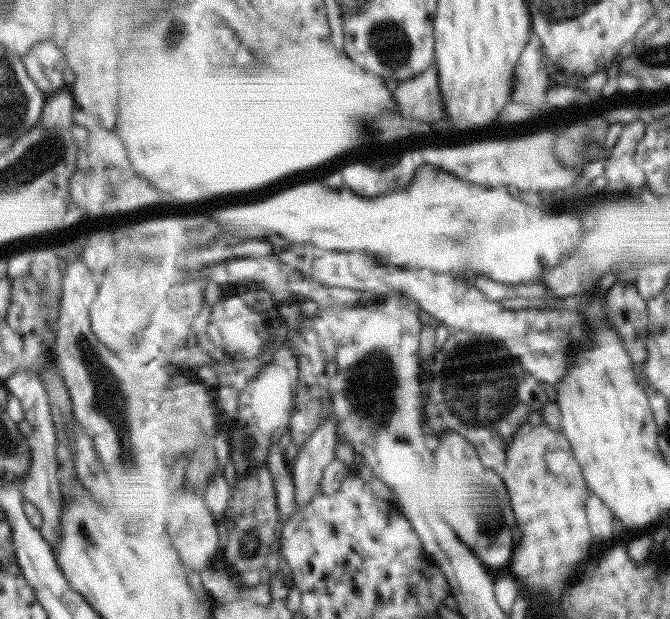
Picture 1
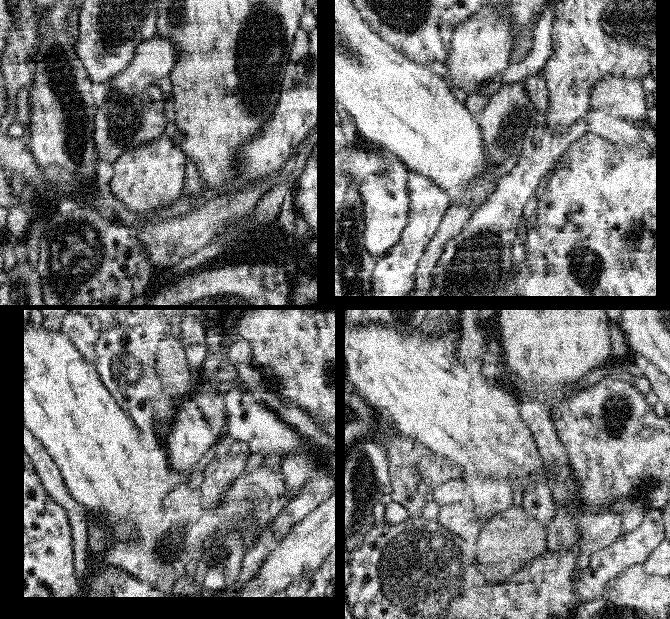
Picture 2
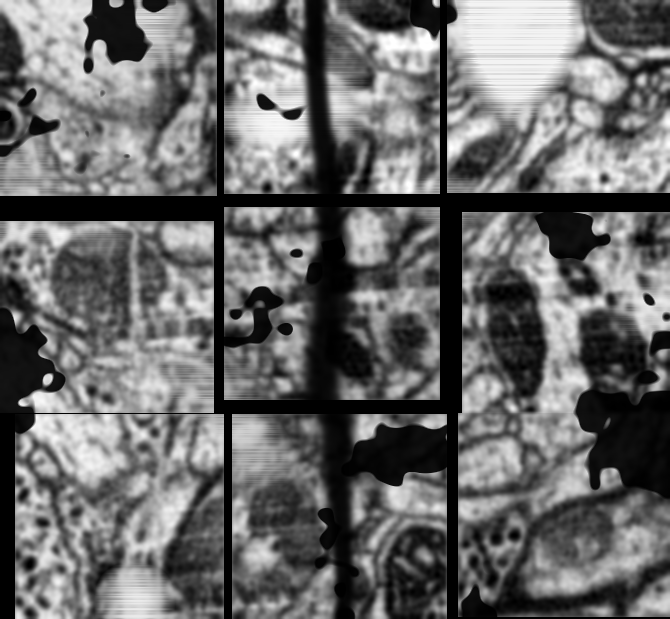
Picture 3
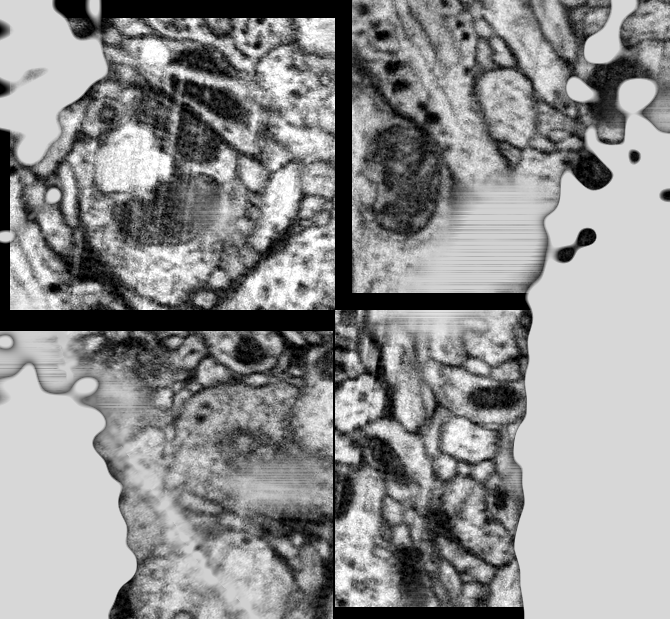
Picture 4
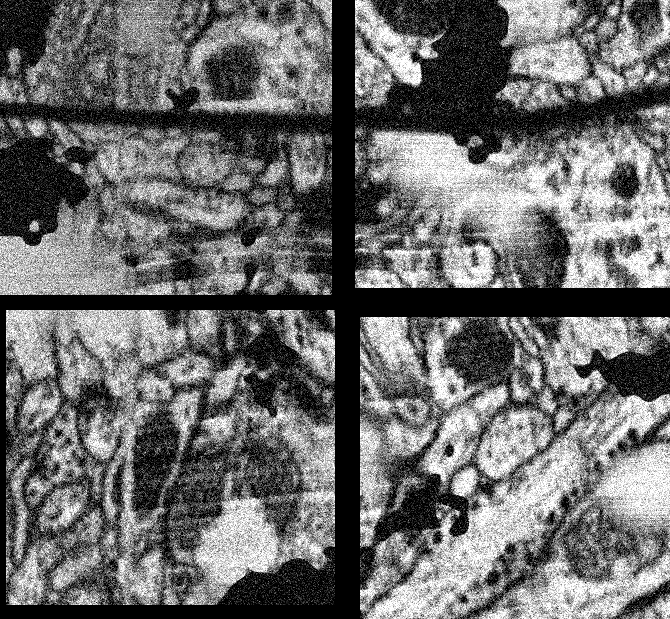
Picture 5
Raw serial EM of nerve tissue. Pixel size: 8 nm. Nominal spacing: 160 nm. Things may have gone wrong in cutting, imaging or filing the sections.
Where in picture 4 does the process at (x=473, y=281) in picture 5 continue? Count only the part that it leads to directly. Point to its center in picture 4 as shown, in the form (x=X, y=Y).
(x=355, y=404)

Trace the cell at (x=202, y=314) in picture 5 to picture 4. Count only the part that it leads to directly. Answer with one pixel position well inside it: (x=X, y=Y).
(x=323, y=181)

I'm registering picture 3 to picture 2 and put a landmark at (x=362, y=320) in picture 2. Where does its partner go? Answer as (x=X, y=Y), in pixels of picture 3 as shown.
(x=26, y=0)

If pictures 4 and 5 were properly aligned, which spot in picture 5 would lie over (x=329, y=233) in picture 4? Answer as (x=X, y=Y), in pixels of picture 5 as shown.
(x=246, y=317)

